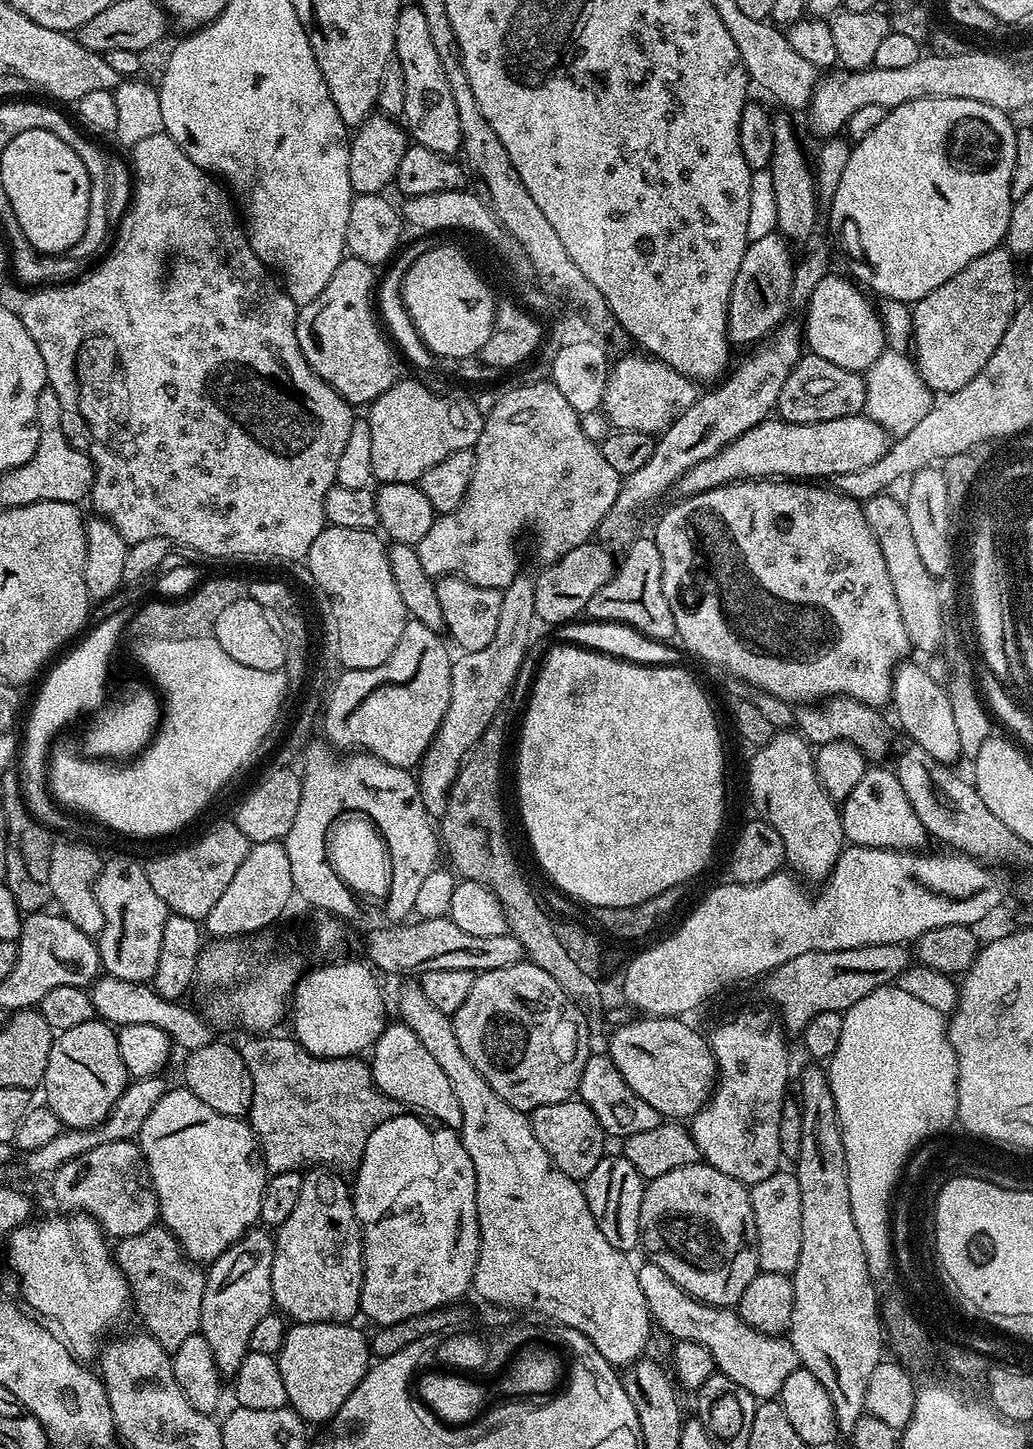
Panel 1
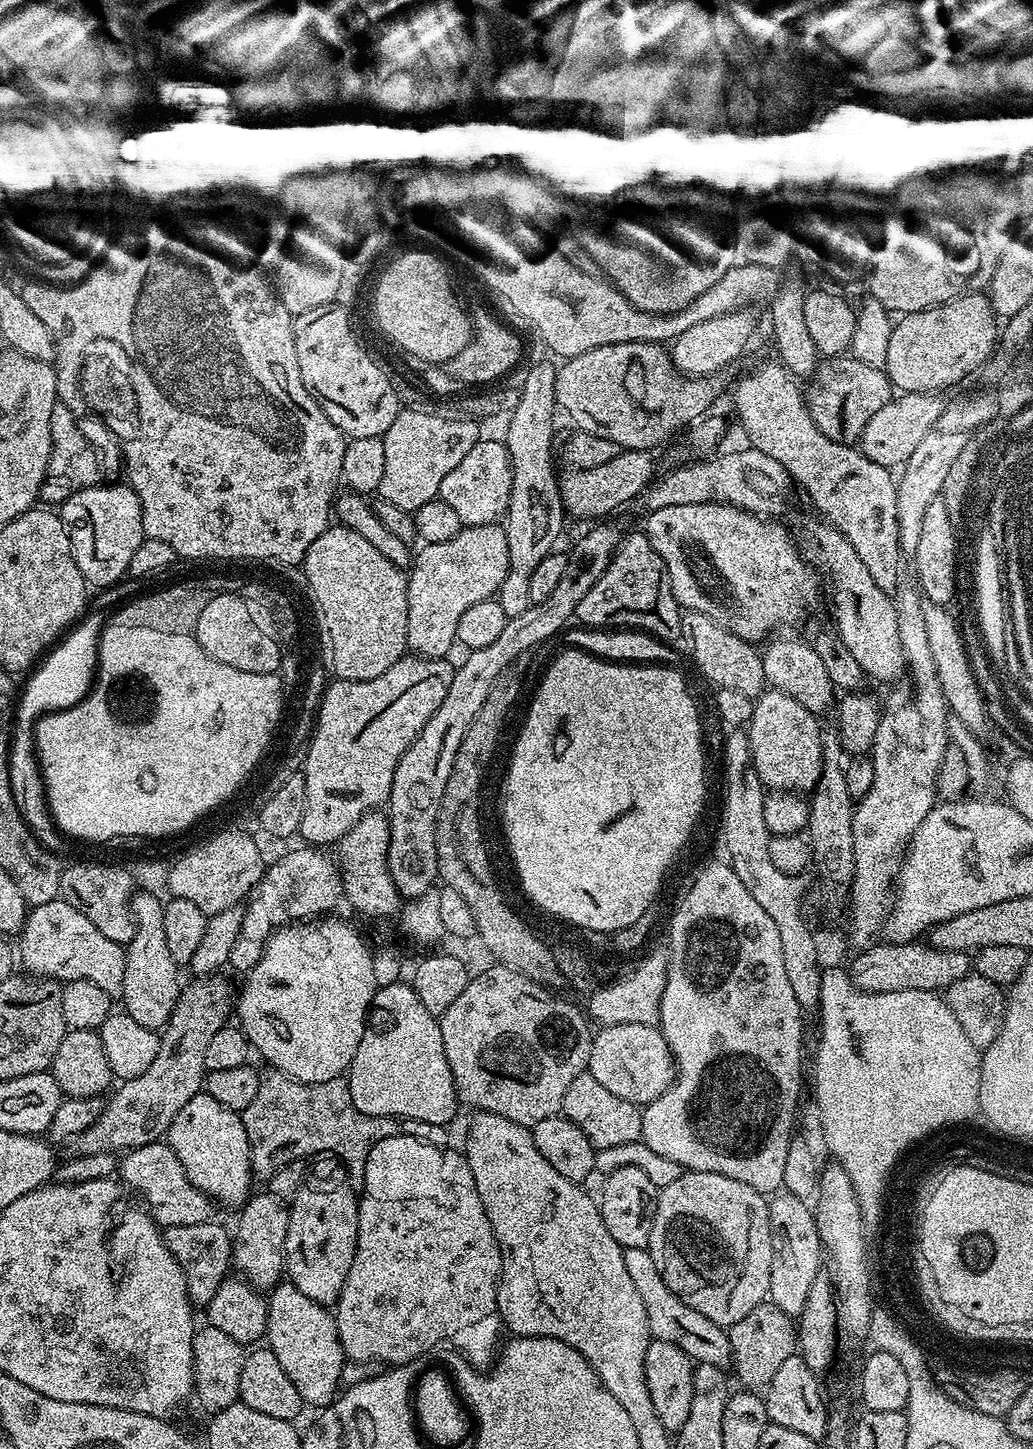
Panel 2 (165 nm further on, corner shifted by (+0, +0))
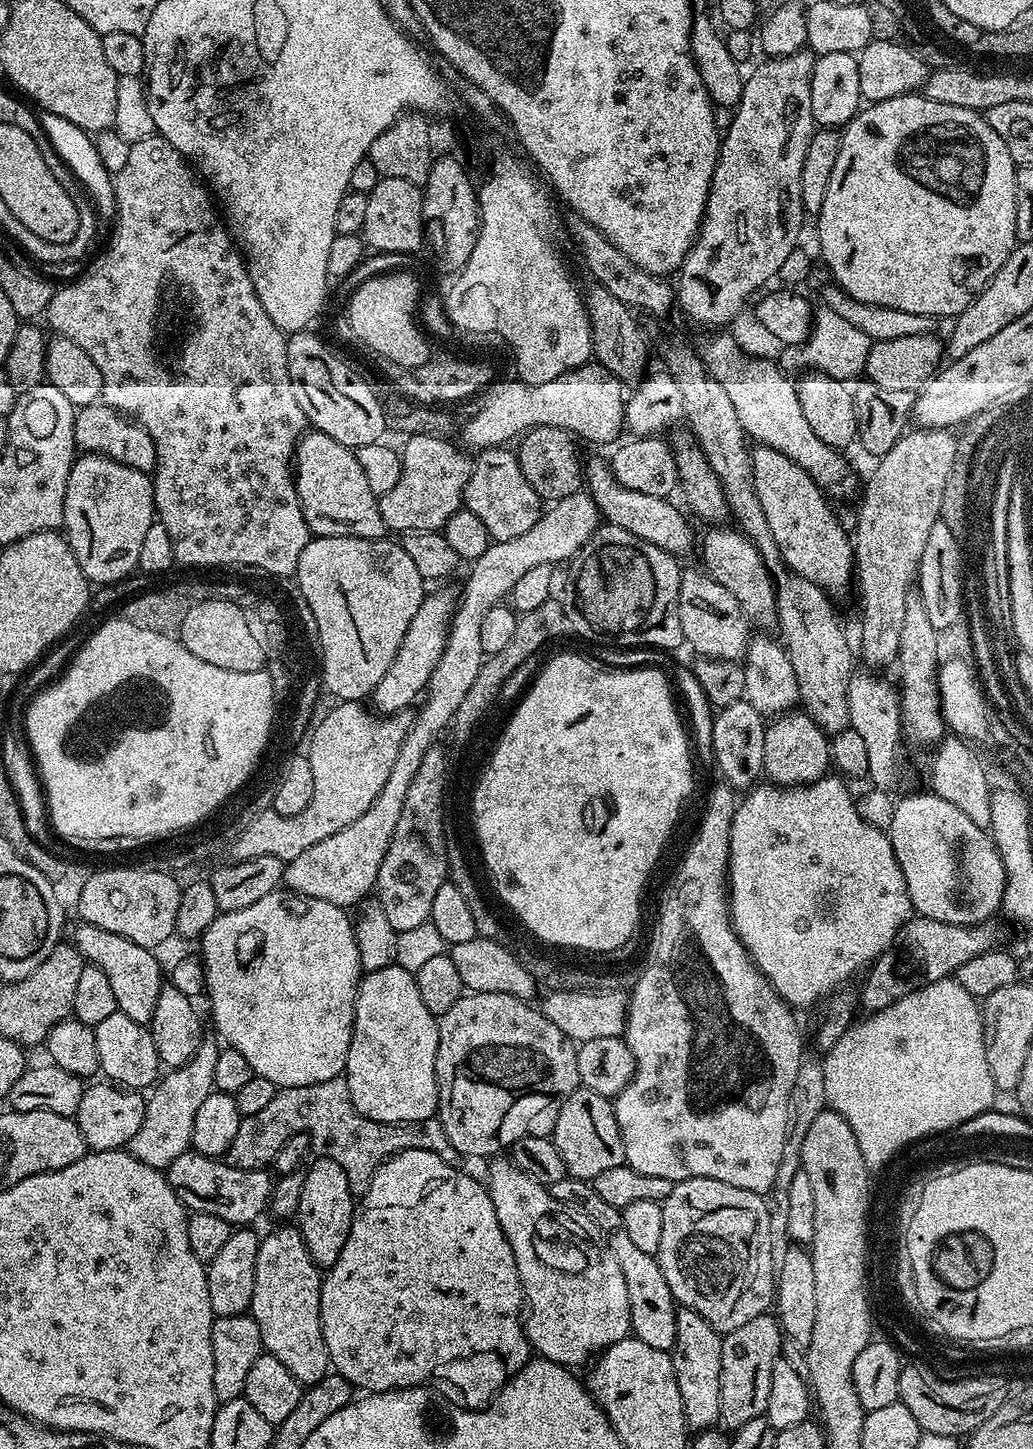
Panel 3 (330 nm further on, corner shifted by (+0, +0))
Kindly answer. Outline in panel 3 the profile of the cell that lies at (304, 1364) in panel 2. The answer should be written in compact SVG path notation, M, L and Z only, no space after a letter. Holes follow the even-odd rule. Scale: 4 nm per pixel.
M291 1227L276 1228L260 1241L254 1266L254 1298L250 1315L254 1322L258 1322L264 1352L278 1358L301 1386L307 1386L316 1384L330 1372L320 1321L322 1272L310 1258L310 1250L306 1250L299 1227Z

